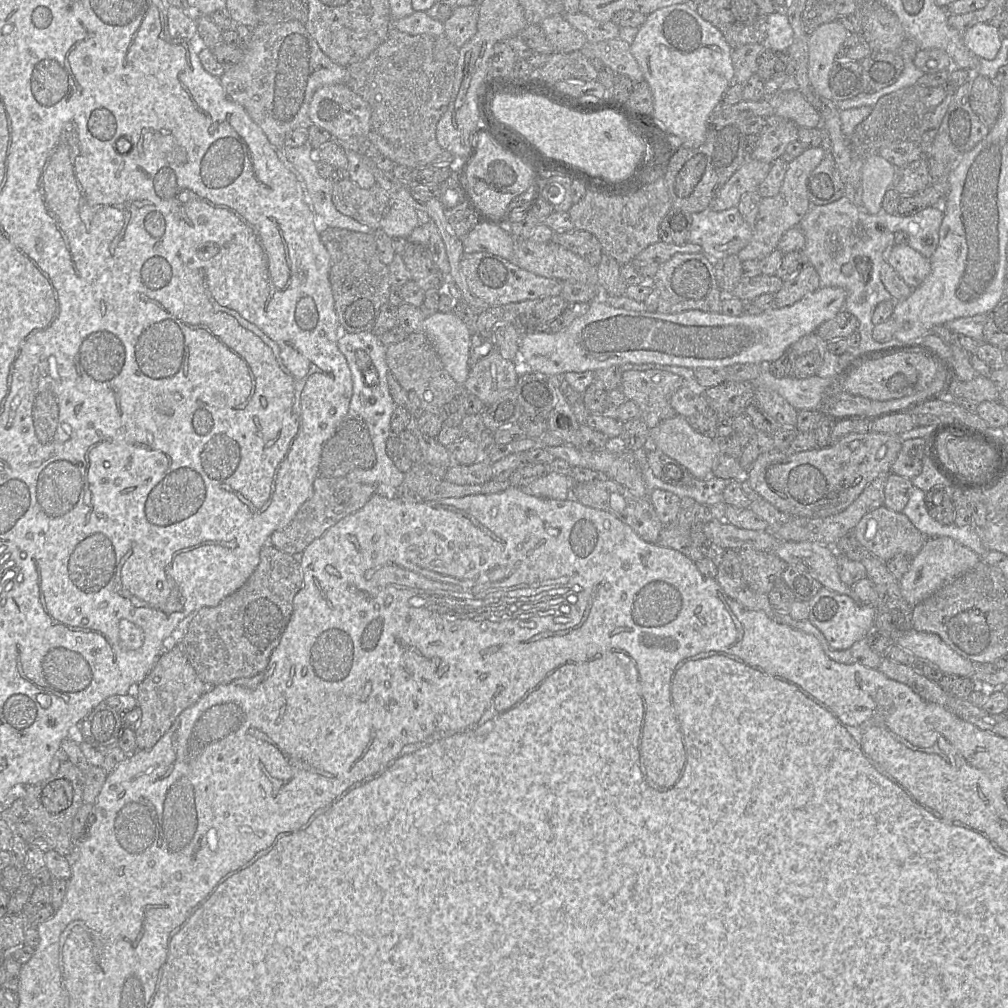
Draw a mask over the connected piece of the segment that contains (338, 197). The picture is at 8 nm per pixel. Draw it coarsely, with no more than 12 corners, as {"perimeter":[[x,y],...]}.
{"perimeter":[[334,183],[340,213],[374,231],[392,201],[380,186]]}

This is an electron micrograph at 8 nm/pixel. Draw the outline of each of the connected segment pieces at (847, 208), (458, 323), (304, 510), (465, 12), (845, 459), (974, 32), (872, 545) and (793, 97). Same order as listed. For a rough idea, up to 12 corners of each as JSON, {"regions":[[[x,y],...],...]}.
{"regions":[[[844,196],[810,206],[799,225],[820,287],[846,291],[856,353],[872,337],[895,233],[929,259],[942,205],[913,216],[869,214]],[[453,312],[422,325],[449,375],[469,375],[471,328]],[[324,477],[268,544],[303,552],[378,485]],[[456,6],[443,23],[461,48],[477,32],[479,7]],[[899,435],[773,449],[743,478],[785,514],[844,511],[889,474]],[[977,23],[962,34],[978,58],[992,60],[1001,47],[998,30]],[[883,505],[853,531],[883,562],[915,557],[927,539],[906,515]],[[799,90],[769,98],[774,114],[798,127],[824,129],[820,113]]]}

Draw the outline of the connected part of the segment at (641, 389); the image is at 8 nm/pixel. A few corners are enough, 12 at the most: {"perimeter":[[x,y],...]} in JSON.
{"perimeter":[[629,370],[621,390],[651,430],[676,416],[684,384],[668,371]]}

